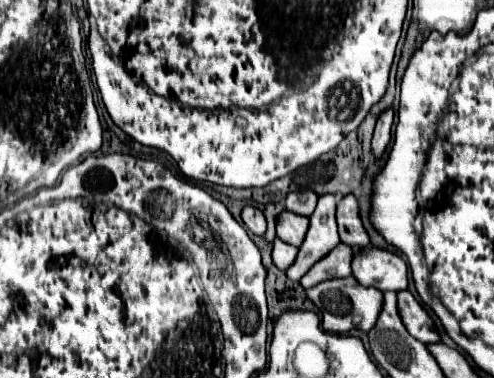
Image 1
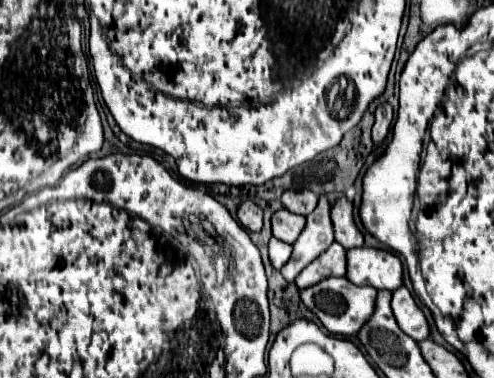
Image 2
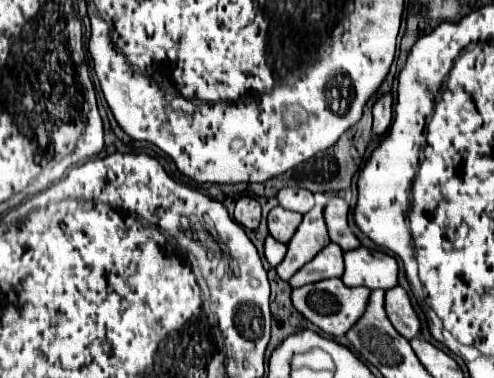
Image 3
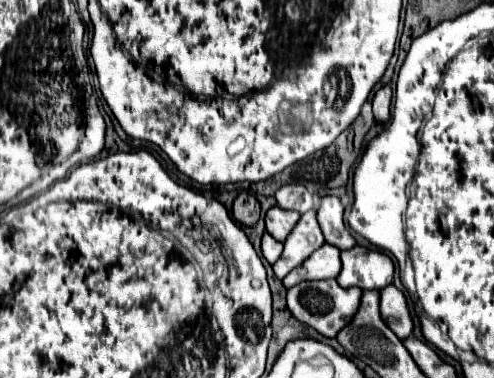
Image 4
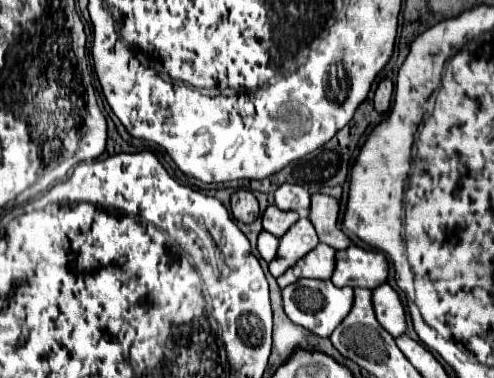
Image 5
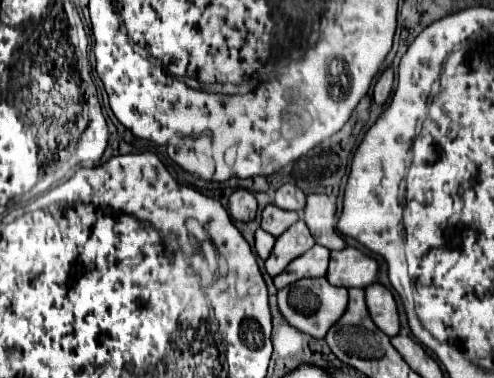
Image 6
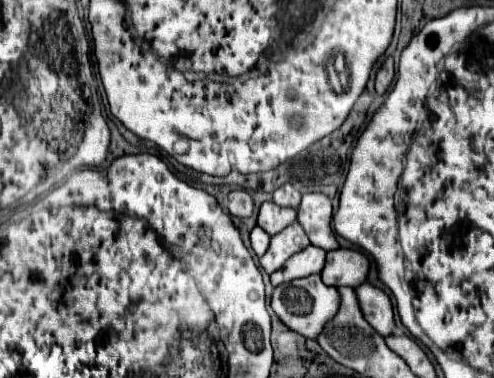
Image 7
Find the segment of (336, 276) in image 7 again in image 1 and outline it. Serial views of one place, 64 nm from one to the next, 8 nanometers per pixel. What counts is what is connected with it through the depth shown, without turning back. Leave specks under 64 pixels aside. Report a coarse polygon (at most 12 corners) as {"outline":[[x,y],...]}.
{"outline":[[356,250],[354,278],[382,292],[408,288],[408,264],[390,250]]}

